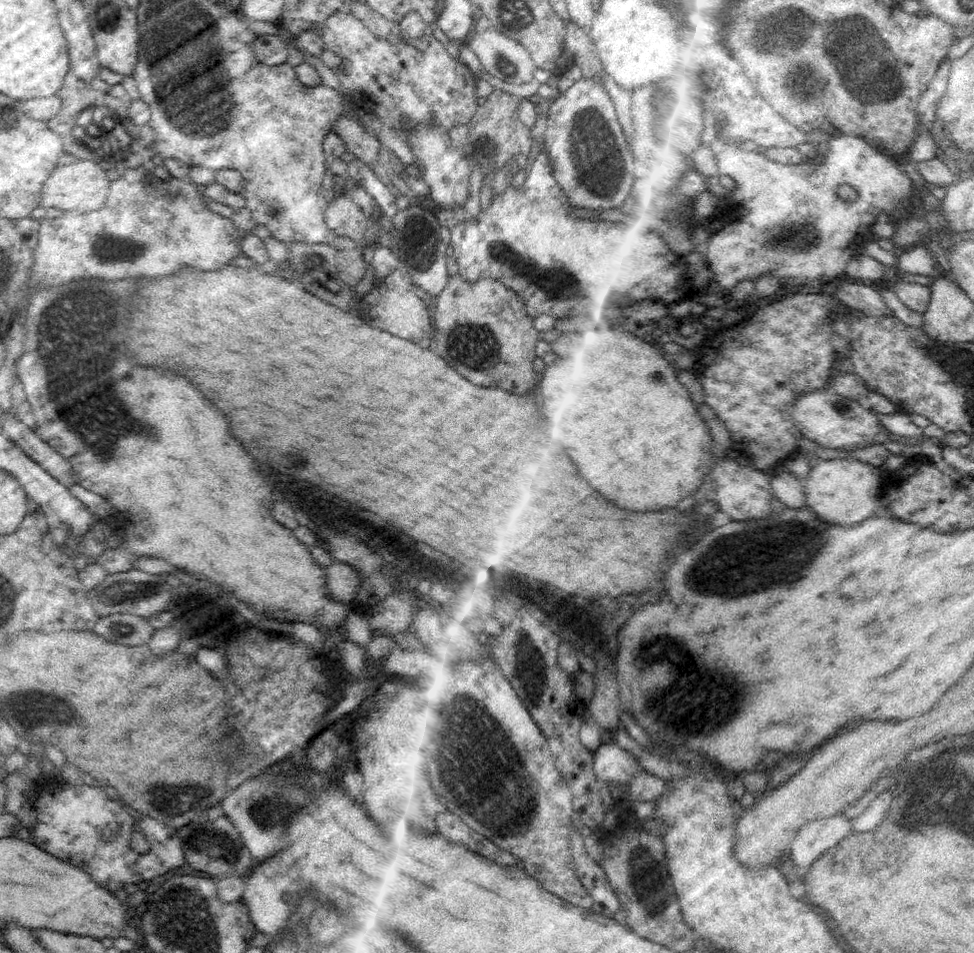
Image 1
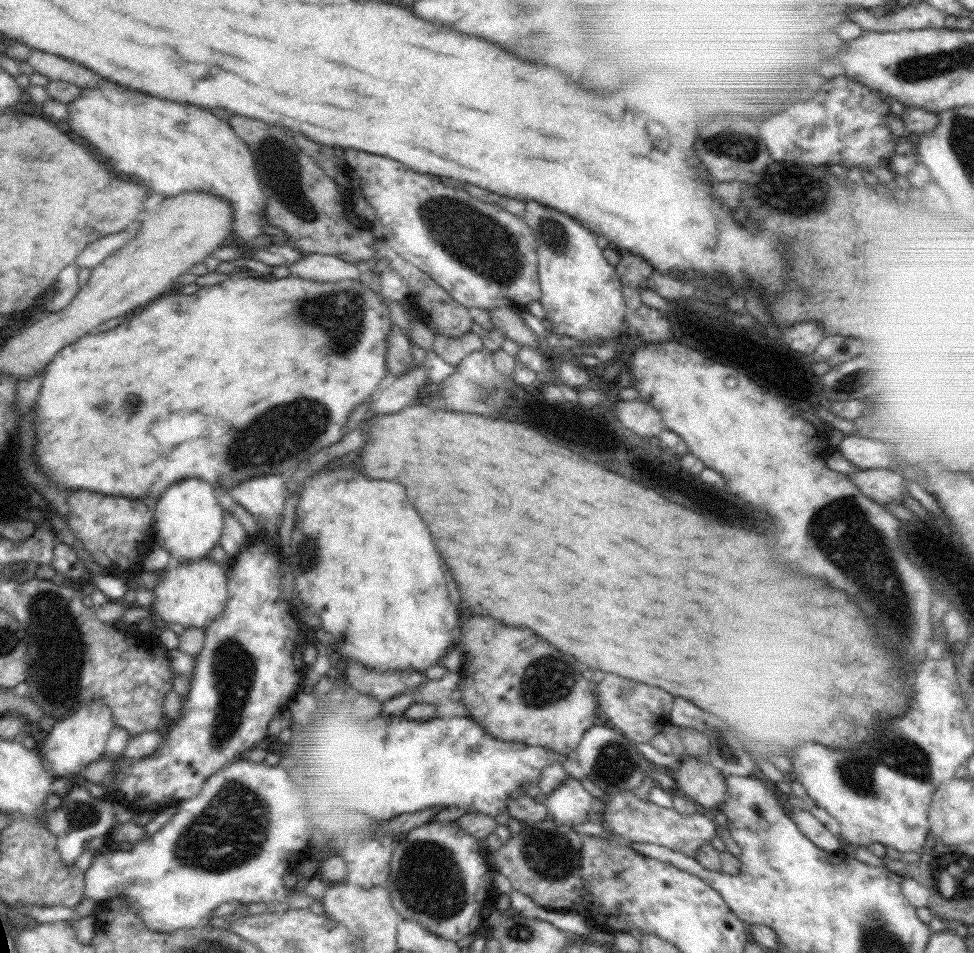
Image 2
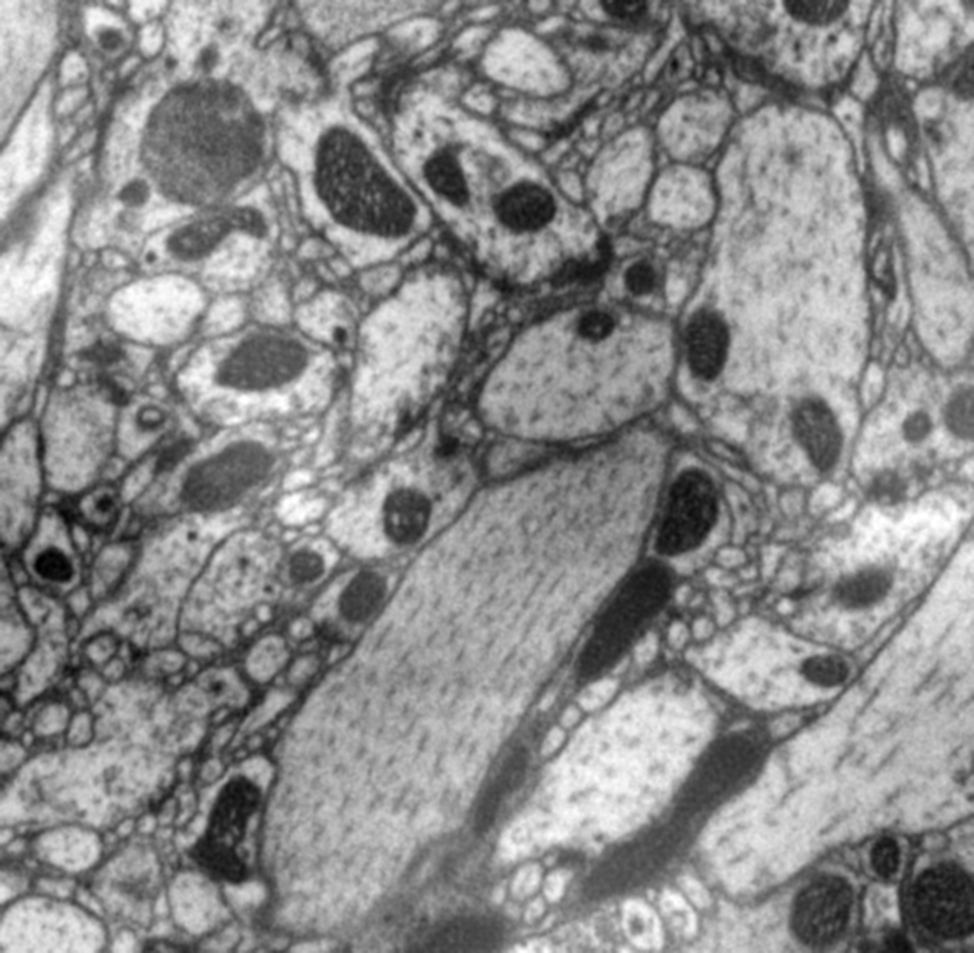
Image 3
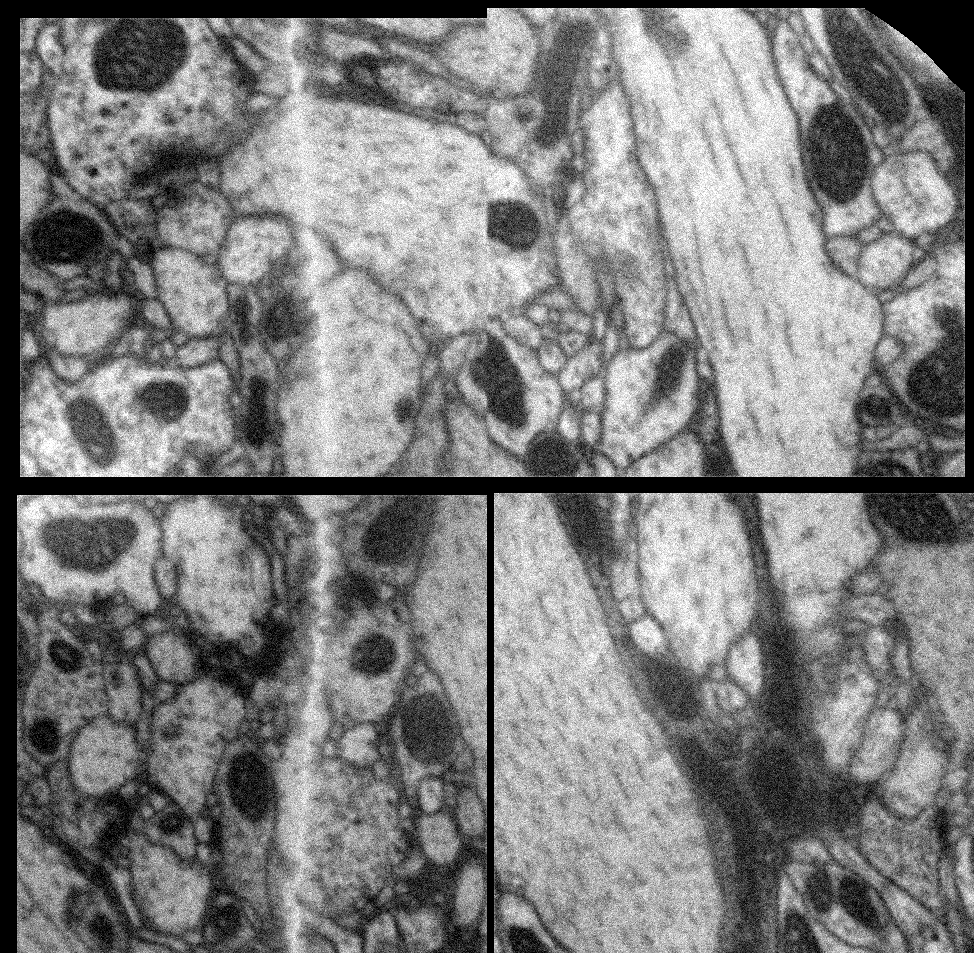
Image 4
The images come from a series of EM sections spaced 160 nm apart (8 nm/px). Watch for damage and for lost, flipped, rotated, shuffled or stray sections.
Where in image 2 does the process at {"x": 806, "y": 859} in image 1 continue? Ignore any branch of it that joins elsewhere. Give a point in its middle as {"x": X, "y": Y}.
{"x": 96, "y": 252}

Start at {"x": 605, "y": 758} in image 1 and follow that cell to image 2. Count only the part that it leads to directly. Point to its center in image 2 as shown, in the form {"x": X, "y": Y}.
{"x": 312, "y": 266}

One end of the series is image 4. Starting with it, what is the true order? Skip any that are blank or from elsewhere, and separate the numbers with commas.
4, 3, 2, 1

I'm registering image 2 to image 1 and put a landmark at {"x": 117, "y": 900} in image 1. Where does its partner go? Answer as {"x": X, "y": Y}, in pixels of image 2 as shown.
{"x": 819, "y": 73}

